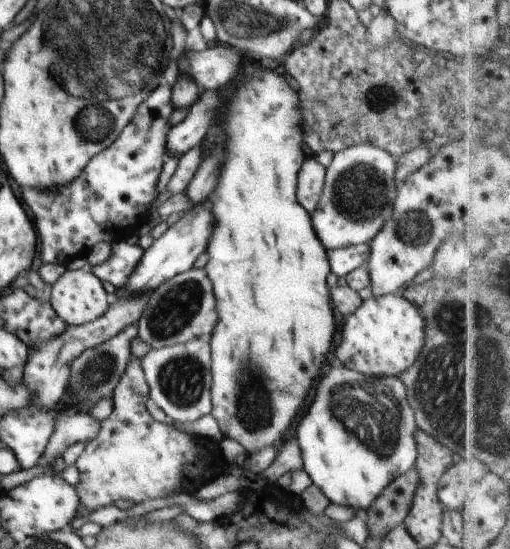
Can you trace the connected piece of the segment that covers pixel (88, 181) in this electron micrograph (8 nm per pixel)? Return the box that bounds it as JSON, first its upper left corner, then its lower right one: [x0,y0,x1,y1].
[24,81,174,267]

